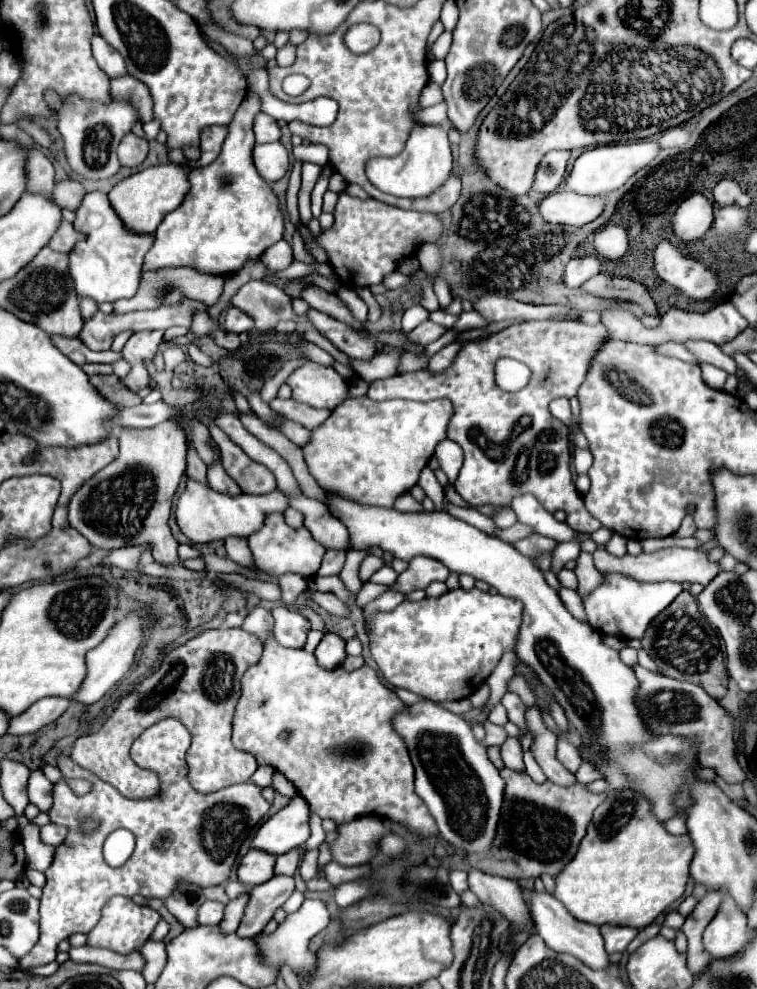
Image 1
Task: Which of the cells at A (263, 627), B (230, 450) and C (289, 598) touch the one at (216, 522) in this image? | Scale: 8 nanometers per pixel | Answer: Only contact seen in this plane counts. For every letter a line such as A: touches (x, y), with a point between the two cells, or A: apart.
A: apart
B: touches (258, 494)
C: apart

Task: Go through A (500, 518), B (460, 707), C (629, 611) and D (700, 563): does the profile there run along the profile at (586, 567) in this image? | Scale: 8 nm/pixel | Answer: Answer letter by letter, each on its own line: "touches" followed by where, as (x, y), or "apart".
A: apart
B: apart
C: touches (594, 586)
D: touches (594, 564)

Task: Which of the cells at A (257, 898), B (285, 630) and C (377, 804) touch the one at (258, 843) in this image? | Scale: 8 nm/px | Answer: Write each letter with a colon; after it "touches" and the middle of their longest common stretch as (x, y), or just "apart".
A: apart
B: apart
C: touches (305, 800)

